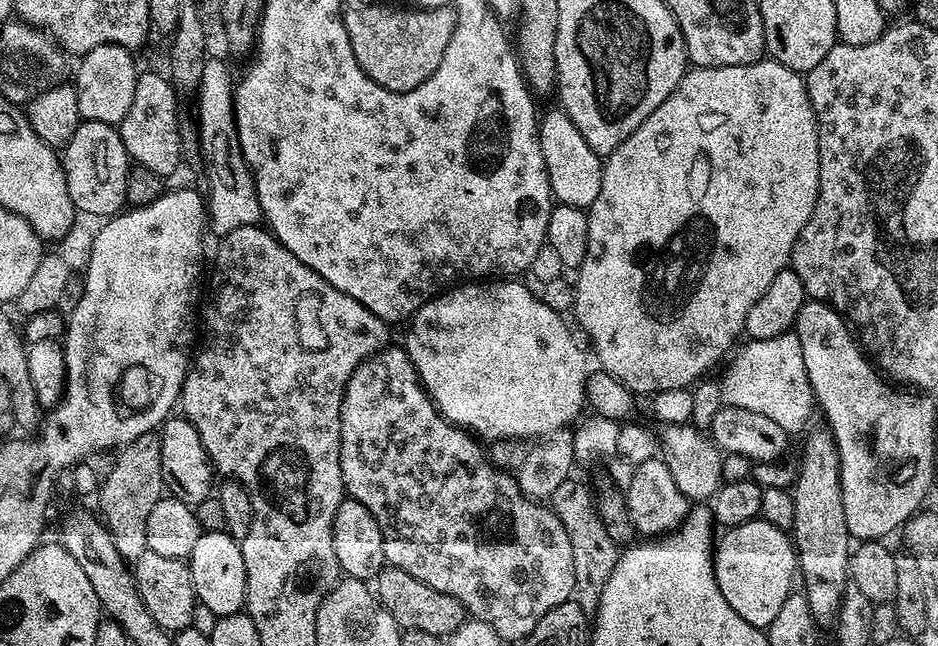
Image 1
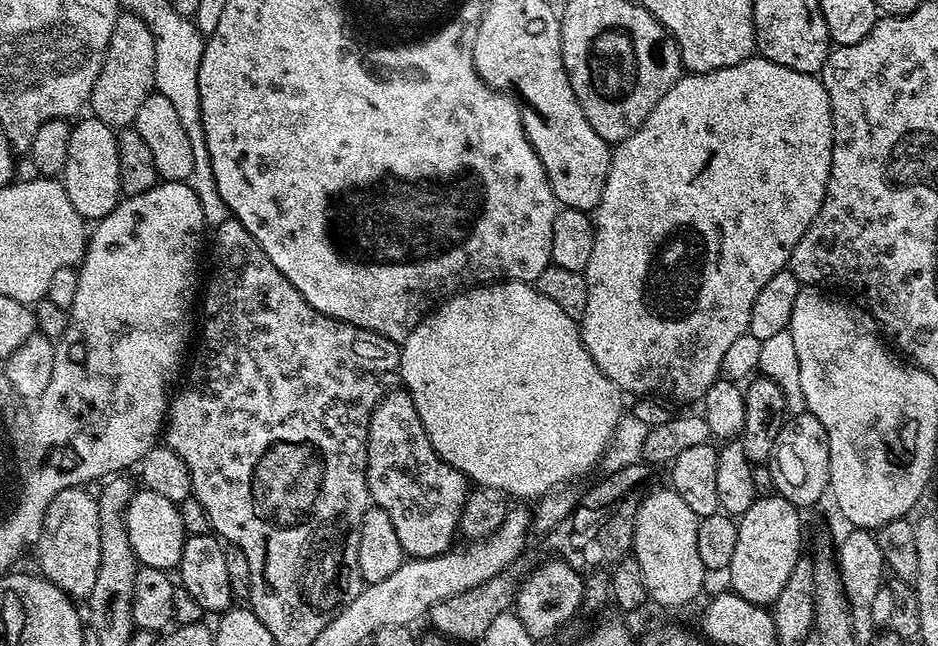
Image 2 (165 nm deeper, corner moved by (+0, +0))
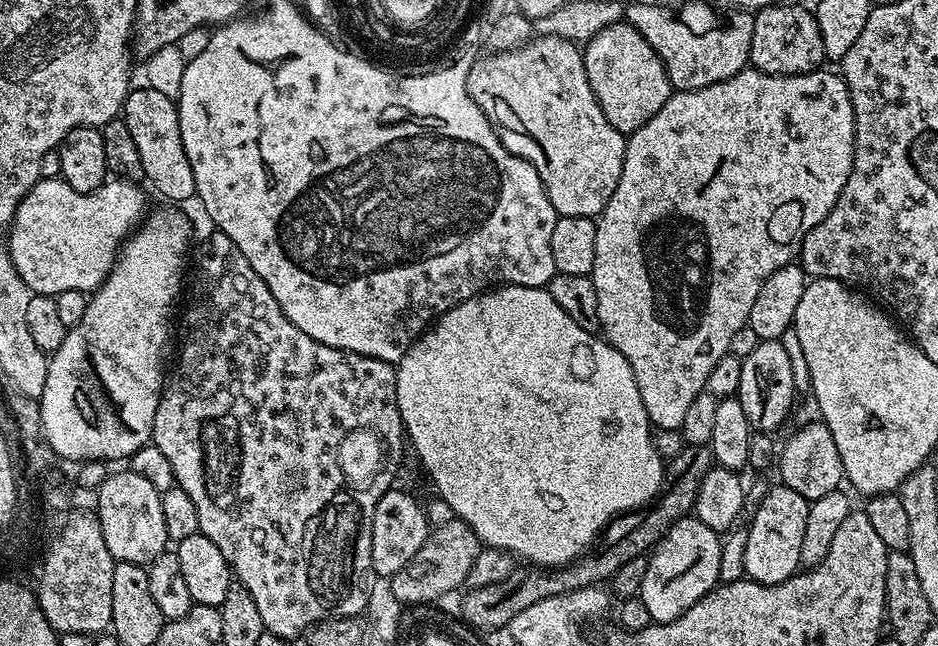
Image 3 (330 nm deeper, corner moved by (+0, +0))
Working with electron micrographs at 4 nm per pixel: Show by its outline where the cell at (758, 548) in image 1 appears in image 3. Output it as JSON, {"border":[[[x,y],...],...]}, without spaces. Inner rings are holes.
{"border":[[[777,483],[775,487],[765,491],[763,500],[755,505],[752,524],[747,525],[744,575],[759,584],[777,584],[789,580],[801,567],[802,530],[806,530],[810,501],[784,484]]]}

